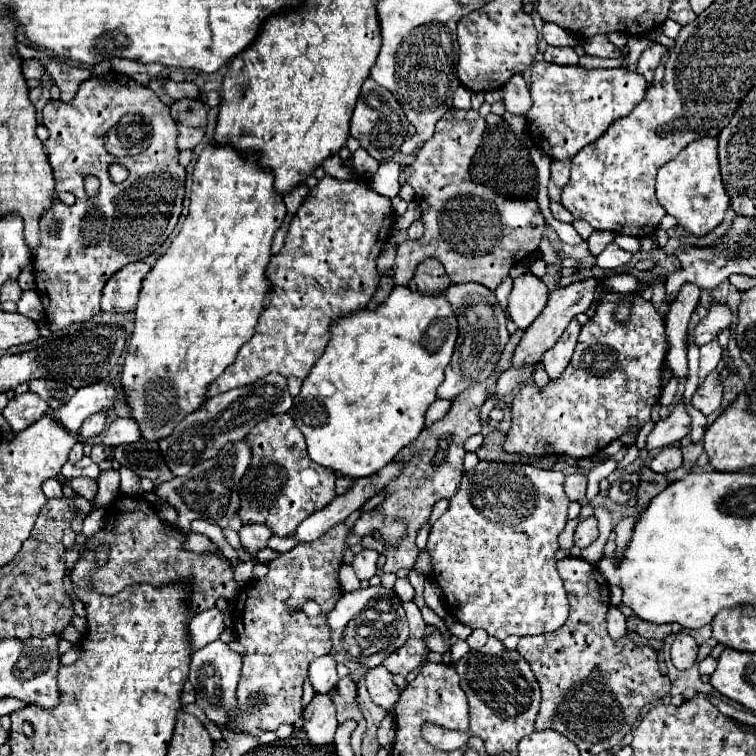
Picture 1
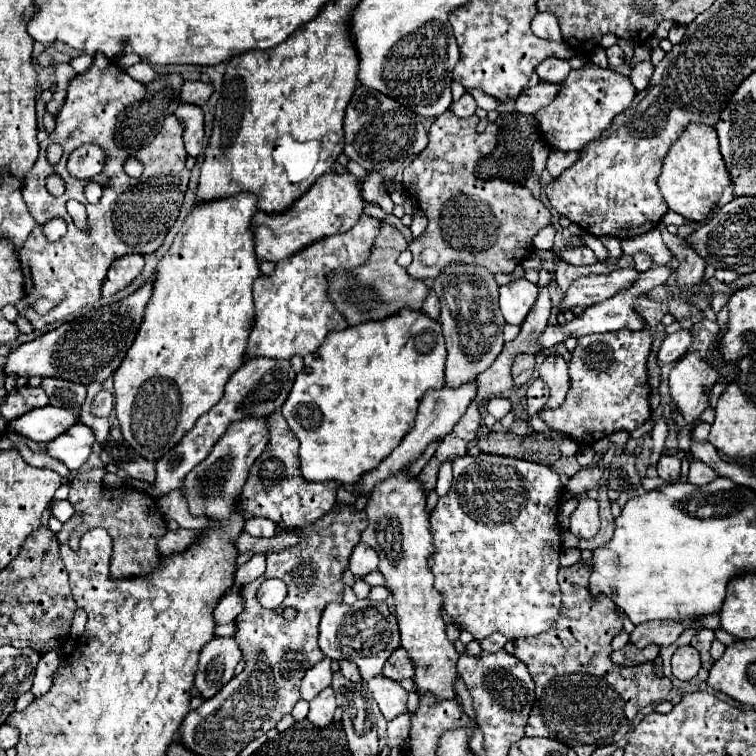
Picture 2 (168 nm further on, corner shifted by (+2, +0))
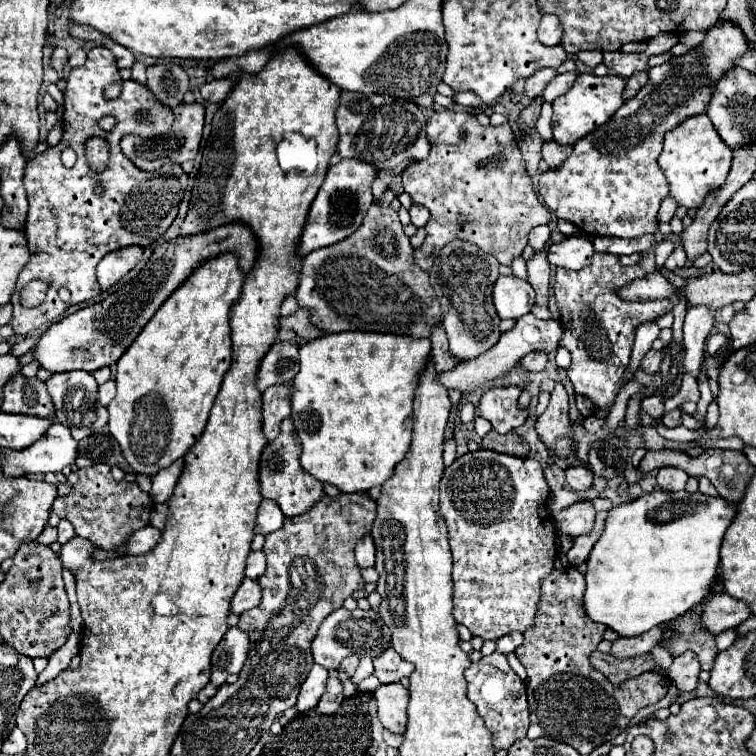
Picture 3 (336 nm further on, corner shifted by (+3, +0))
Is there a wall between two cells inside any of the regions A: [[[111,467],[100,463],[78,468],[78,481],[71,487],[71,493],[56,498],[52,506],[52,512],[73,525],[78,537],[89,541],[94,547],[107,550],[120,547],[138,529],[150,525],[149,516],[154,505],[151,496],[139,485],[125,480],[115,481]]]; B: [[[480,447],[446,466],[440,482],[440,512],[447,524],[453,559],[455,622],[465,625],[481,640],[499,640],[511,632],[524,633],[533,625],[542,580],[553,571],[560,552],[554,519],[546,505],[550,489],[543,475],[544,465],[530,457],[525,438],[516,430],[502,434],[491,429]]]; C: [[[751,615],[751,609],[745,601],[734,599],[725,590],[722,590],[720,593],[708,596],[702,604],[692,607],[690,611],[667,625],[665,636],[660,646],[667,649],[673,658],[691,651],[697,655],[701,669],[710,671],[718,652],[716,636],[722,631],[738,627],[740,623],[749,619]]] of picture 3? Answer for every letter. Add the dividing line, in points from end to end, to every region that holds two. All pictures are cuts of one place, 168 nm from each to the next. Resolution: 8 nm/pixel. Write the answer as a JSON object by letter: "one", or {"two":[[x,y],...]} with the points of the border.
{"A":"one","B":{"two":[[481,448],[488,448],[519,457],[529,456]]},"C":{"two":[[703,603],[700,622],[716,635]]}}

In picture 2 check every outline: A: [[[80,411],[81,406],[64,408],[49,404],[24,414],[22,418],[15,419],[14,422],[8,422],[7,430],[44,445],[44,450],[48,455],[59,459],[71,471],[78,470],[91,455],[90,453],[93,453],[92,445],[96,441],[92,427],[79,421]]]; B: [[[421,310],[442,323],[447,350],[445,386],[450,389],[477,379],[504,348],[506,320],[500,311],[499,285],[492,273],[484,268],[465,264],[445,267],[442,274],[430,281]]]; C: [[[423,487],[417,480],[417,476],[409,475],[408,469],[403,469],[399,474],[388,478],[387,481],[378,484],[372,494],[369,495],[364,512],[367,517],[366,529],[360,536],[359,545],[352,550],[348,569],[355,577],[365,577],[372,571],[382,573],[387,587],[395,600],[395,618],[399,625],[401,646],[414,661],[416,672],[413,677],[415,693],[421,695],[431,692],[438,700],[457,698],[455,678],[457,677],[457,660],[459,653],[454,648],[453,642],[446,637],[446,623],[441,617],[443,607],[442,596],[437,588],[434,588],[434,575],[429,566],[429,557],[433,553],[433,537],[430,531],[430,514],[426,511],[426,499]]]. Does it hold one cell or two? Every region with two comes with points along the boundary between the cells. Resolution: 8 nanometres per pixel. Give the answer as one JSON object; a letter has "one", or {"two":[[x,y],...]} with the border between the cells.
{"A":{"two":[[78,421],[64,432],[43,444]]},"B":{"two":[[430,286],[437,296],[440,305],[439,319]]},"C":{"two":[[359,543],[368,544],[377,553],[377,568]]}}

